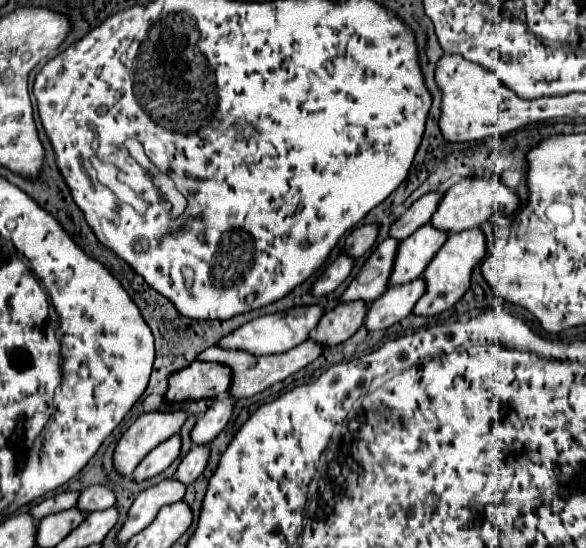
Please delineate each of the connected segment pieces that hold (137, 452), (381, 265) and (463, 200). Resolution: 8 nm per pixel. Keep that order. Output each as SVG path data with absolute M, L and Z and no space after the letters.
M149 411L143 413L119 439L113 463L115 469L131 477L135 467L143 461L143 457L153 451L159 443L169 439L171 435L179 433L183 423L187 421L185 411Z
M393 237L385 239L365 261L363 269L351 281L341 301L353 301L353 299L375 301L377 297L381 297L389 289L389 279L391 279L391 271L395 265L397 247L399 247L397 239Z
M471 175L471 177L461 179L459 183L455 183L443 195L443 203L433 213L431 223L437 225L437 227L441 227L443 231L457 233L457 231L473 229L473 227L479 227L479 225L487 223L497 209L503 215L513 215L519 209L519 197L517 197L517 193L513 189L509 189L507 185L503 185L503 183L487 177L487 175Z

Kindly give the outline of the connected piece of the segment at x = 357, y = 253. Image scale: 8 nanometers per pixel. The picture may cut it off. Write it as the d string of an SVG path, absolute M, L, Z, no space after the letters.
M375 223L361 225L361 227L357 227L349 233L349 237L345 239L345 249L343 251L351 257L361 257L363 253L367 253L373 247L377 235L379 235L379 227Z

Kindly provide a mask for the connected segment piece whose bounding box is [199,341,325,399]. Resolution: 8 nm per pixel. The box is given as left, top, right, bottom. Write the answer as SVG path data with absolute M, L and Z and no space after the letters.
M305 341L285 353L279 353L279 355L263 355L263 357L257 357L257 355L251 355L247 351L239 351L239 349L223 349L223 347L209 347L205 353L199 355L201 361L215 361L215 363L225 363L231 367L233 371L233 383L231 383L231 389L229 393L235 395L237 399L241 397L251 397L255 393L261 393L265 391L267 387L271 387L273 383L277 381L283 381L287 379L289 375L295 375L297 371L301 371L303 367L307 367L309 363L313 363L321 353L325 351L325 347L321 347L321 343L315 343L315 341Z

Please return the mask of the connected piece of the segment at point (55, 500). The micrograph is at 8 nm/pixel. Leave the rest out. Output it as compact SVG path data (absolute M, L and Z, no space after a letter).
M63 491L63 493L57 493L57 495L53 495L53 497L41 501L39 505L31 507L31 515L33 515L35 519L43 519L45 515L71 509L71 507L77 503L79 495L81 495L81 491Z

